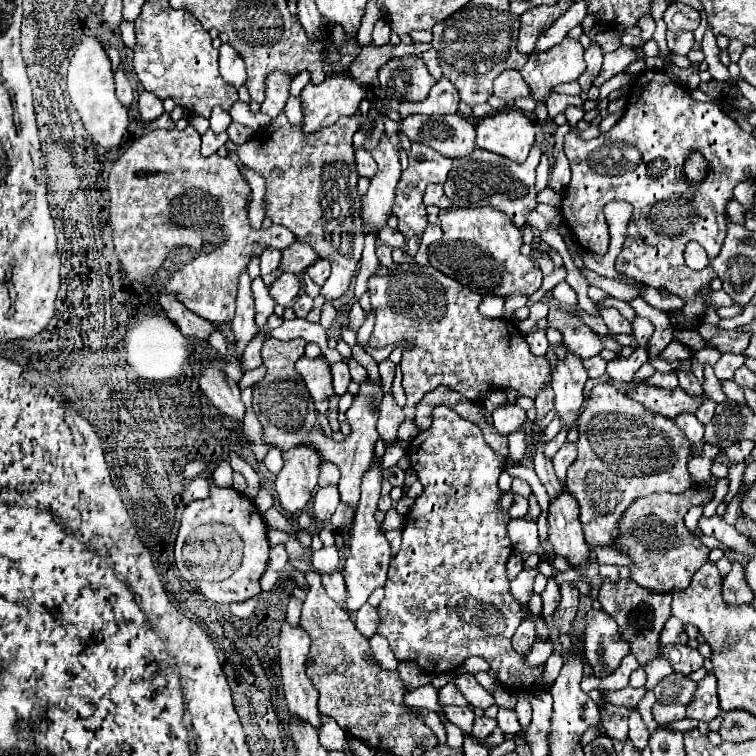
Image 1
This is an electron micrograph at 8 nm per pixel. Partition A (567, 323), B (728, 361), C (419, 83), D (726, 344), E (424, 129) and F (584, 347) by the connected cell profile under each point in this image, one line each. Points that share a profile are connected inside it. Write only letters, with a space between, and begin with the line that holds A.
A F
B
C
D
E

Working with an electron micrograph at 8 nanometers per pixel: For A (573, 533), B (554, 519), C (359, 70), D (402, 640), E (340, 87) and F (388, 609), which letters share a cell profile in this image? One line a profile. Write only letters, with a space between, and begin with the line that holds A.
A B
C
D F
E

